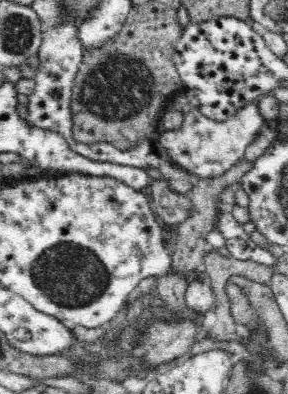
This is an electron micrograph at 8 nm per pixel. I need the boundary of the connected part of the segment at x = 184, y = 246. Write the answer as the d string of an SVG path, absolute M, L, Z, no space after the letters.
M244 157L238 161L230 170L217 178L197 177L195 179L190 196L190 214L186 220L173 227L175 232L177 232L178 242L172 246L172 266L170 266L170 272L158 276L156 284L164 304L172 312L182 312L186 308L185 294L191 272L204 272L205 270L204 254L211 251L209 245L206 243L205 237L209 234L208 232L212 232L215 229L214 222L217 218L218 196L227 188L235 188L238 182L244 177L244 174L252 169L252 161L248 161Z

